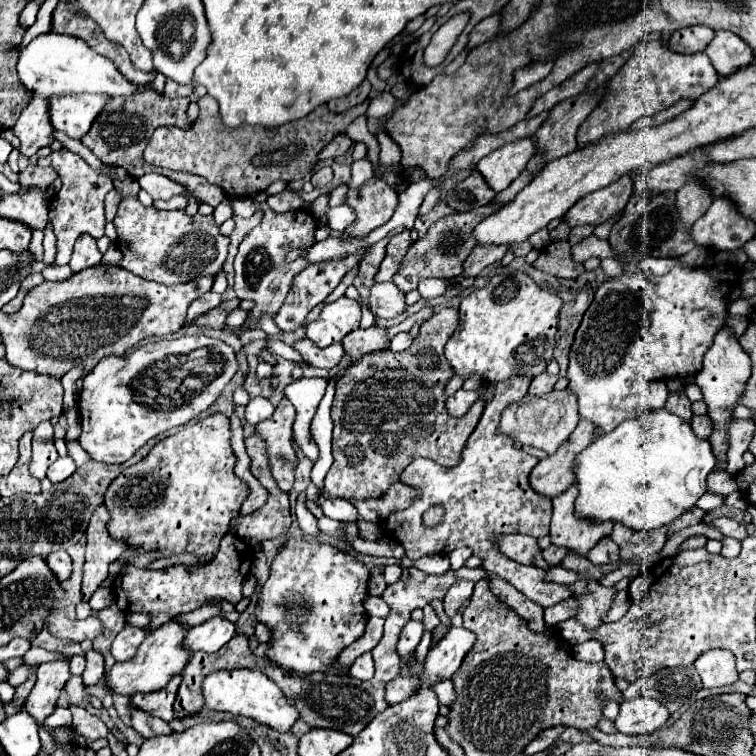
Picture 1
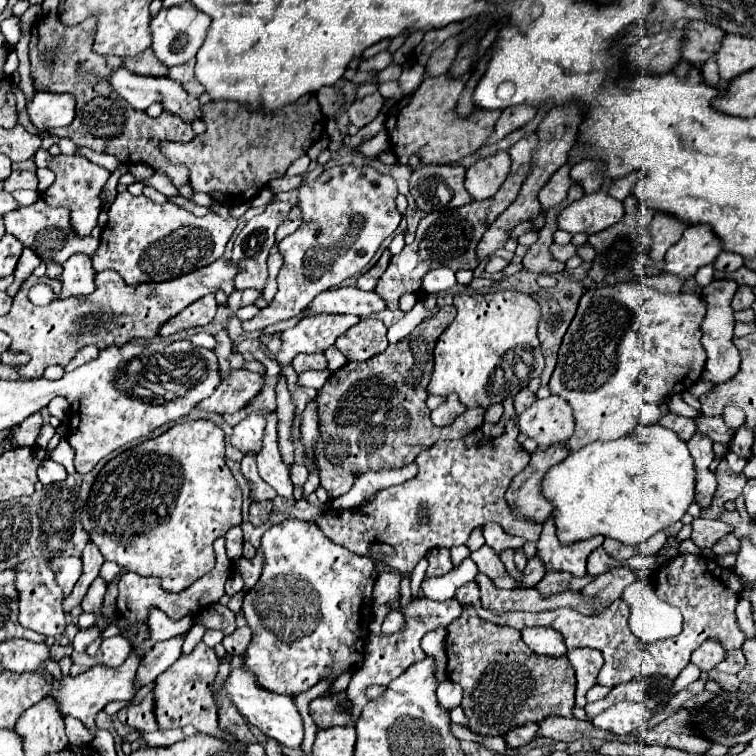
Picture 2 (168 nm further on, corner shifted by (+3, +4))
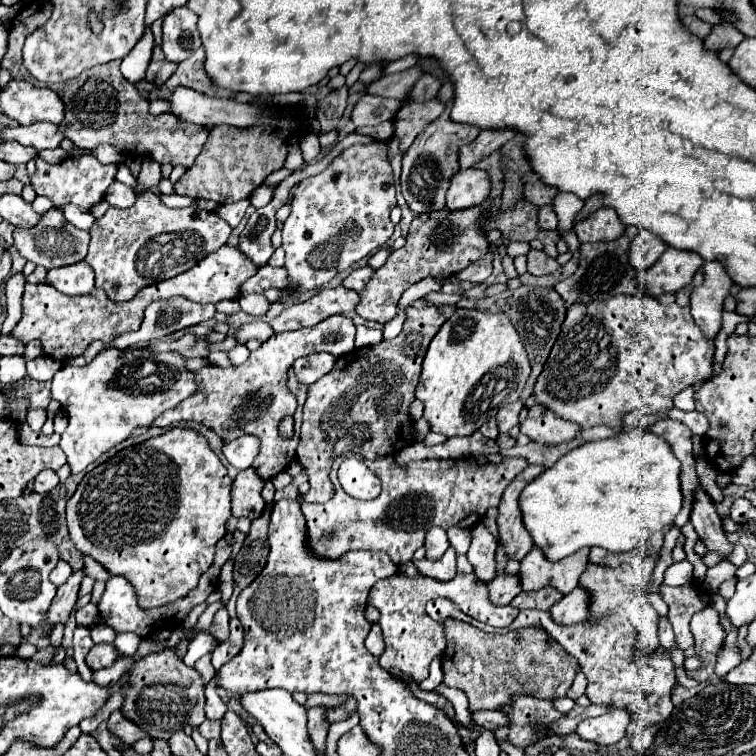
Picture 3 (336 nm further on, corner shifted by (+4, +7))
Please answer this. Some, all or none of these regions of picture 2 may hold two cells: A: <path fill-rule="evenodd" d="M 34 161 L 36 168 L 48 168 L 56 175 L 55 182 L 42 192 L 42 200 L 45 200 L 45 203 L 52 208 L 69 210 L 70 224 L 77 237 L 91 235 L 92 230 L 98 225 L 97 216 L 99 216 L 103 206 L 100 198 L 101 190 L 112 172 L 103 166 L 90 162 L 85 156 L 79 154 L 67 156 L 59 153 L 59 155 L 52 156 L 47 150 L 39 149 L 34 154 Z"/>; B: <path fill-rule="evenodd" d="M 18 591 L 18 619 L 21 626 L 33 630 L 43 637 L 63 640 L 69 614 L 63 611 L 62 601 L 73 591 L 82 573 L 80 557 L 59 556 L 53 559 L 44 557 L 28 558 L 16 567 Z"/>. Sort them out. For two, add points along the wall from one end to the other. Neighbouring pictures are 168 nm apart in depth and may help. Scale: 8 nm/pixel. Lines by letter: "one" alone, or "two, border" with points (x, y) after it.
A: one
B: two, border (50, 559), (48, 565), (53, 573), (56, 584), (64, 596)

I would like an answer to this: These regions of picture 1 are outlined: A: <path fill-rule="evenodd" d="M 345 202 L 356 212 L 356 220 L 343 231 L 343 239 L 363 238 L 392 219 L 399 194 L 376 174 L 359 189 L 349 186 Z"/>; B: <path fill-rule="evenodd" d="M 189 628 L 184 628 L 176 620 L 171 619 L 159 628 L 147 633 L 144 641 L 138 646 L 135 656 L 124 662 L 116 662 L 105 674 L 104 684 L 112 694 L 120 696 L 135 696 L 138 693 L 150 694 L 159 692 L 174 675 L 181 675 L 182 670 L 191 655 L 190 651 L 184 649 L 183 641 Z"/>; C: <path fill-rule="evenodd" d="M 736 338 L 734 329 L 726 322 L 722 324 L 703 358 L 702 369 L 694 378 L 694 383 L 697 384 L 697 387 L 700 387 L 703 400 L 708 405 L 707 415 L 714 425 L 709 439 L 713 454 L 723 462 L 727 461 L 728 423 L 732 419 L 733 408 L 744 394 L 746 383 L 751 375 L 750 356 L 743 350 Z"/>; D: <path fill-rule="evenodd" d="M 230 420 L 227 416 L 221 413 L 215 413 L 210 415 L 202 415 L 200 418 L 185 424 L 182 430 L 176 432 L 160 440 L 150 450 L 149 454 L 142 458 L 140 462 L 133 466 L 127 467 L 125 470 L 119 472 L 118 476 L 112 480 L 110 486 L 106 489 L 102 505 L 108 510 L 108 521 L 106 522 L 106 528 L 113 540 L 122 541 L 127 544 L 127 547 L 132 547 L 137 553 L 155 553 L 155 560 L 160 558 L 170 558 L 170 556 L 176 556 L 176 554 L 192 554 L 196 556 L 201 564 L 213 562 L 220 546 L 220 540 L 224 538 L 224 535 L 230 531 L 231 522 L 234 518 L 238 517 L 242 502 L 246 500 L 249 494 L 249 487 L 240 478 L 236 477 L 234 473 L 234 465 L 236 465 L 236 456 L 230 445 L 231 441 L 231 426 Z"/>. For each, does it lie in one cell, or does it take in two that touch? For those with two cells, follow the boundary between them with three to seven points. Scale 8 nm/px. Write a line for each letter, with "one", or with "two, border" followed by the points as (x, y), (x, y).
A: one
B: one
C: one
D: one

